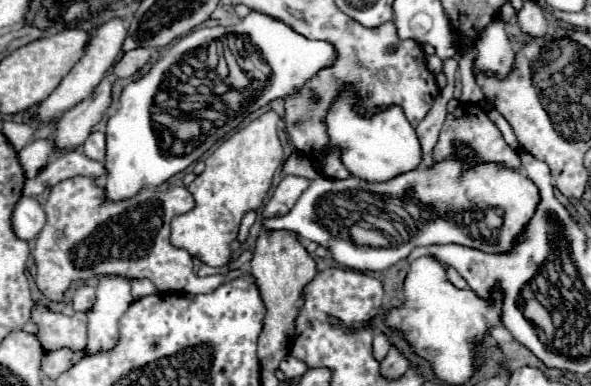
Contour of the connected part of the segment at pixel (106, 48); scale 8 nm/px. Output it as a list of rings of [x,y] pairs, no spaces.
[[[111,18],[111,20],[103,22],[103,24],[99,24],[99,26],[91,32],[91,38],[89,38],[89,42],[87,42],[87,46],[85,46],[83,58],[81,58],[81,60],[73,66],[73,70],[61,80],[61,84],[55,88],[55,92],[53,92],[47,100],[41,102],[39,112],[37,112],[39,118],[41,118],[41,122],[53,120],[53,116],[59,116],[59,114],[63,114],[65,110],[73,108],[75,104],[79,104],[81,100],[85,100],[85,98],[95,90],[95,86],[103,80],[105,72],[113,66],[113,62],[115,62],[115,60],[119,58],[119,54],[123,52],[121,46],[123,46],[125,36],[127,36],[127,28],[125,28],[125,22],[123,22],[121,18]]]

